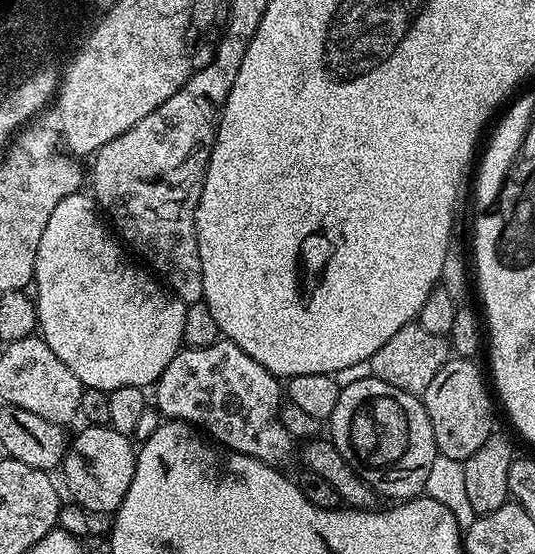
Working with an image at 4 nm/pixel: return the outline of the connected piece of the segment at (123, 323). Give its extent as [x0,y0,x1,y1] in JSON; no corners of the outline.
[33,192,188,392]

